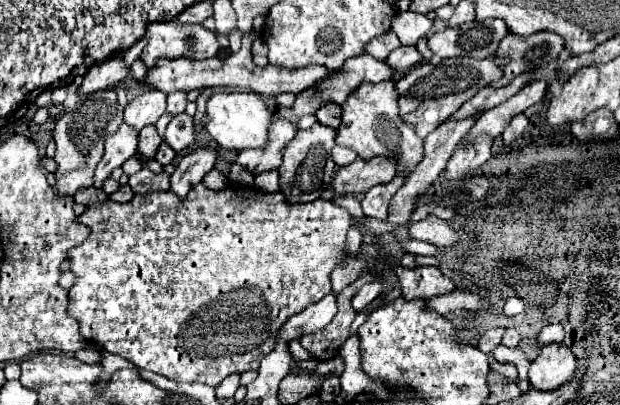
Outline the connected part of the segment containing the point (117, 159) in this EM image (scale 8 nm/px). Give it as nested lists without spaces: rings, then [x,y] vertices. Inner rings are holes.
[[[122,124],[122,128],[118,128],[118,132],[110,136],[110,140],[106,140],[104,156],[98,162],[94,174],[94,186],[100,188],[102,180],[106,180],[114,168],[124,164],[130,156],[134,156],[136,150],[138,150],[138,132],[134,132],[134,128],[128,128],[128,124]]]

